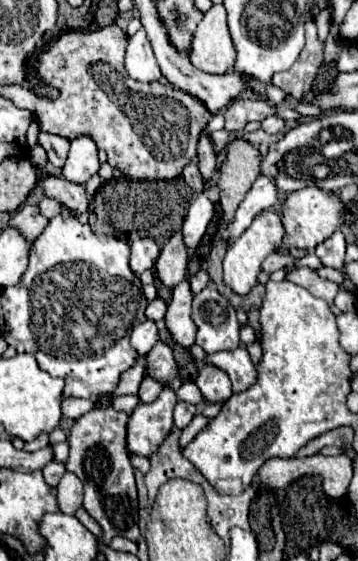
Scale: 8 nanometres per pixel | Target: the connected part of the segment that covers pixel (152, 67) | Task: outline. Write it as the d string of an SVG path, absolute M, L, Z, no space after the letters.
M140 29L128 41L126 71L136 81L158 81L162 77L160 67L156 65L156 57L154 57L154 51L152 51L152 45L150 45L144 29Z

